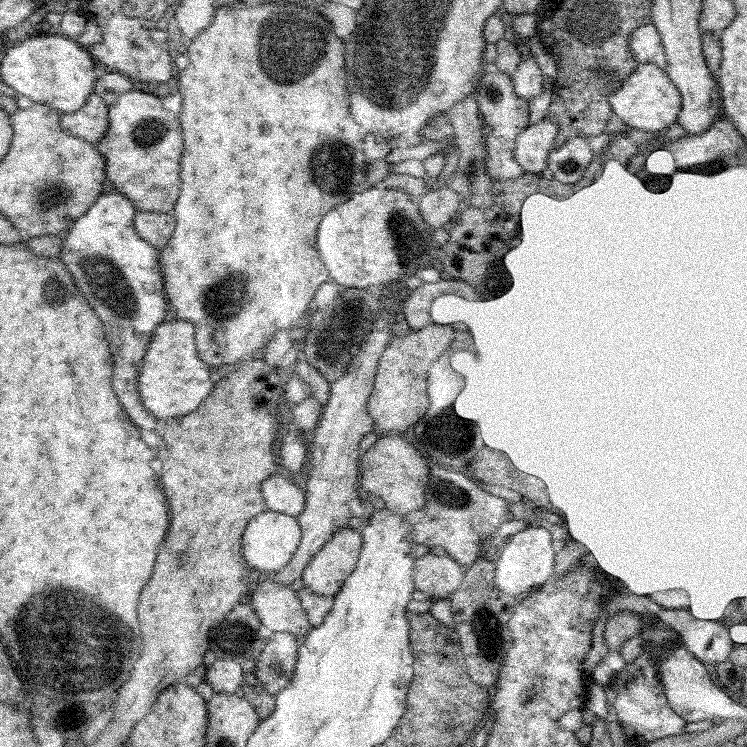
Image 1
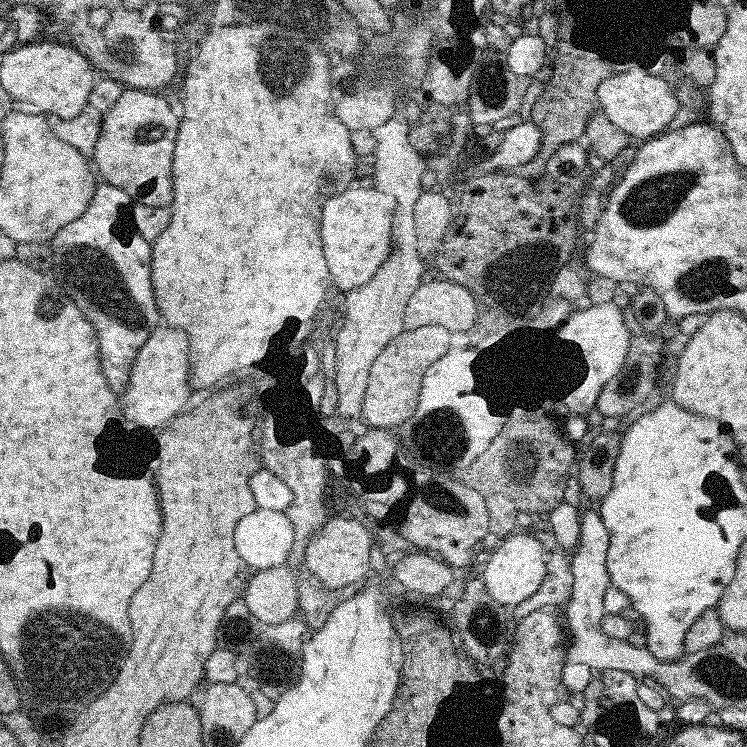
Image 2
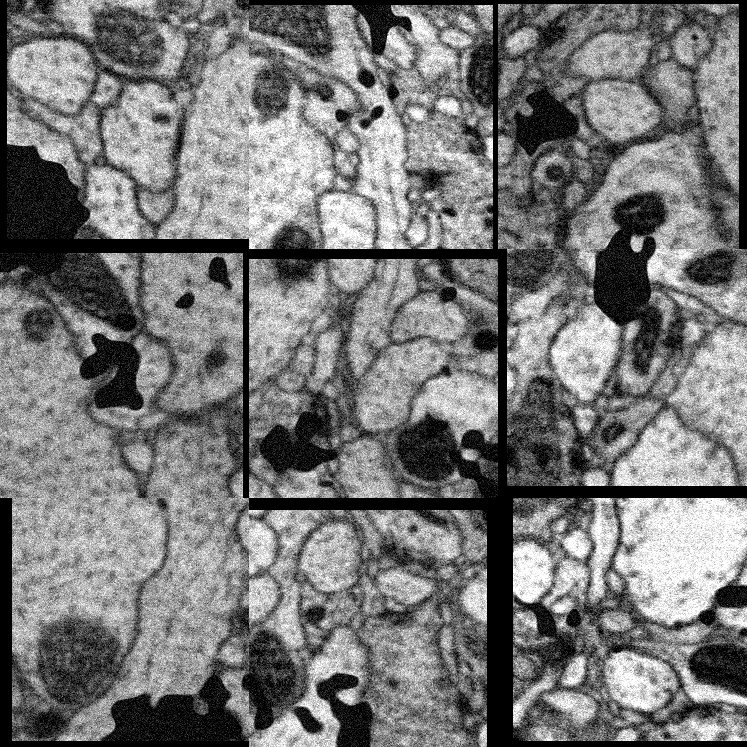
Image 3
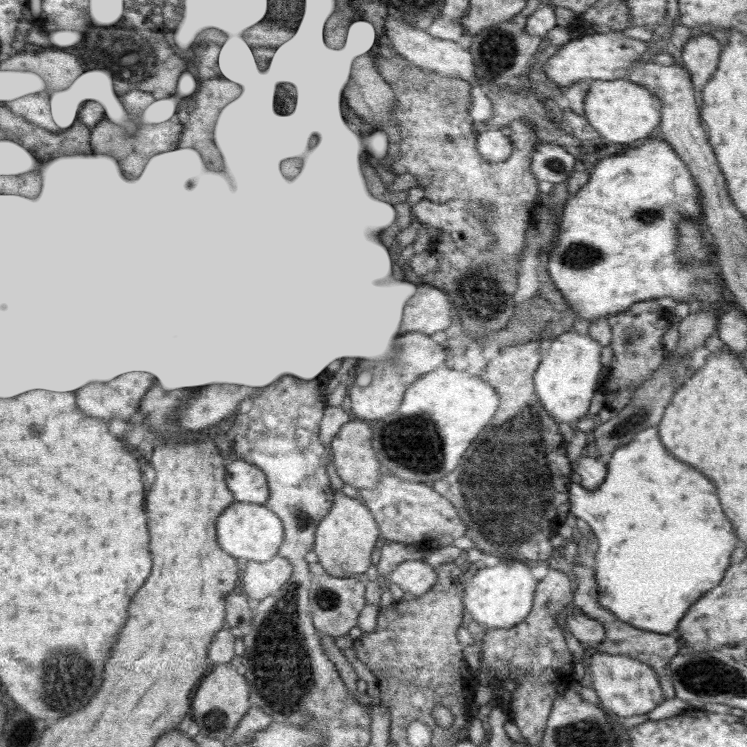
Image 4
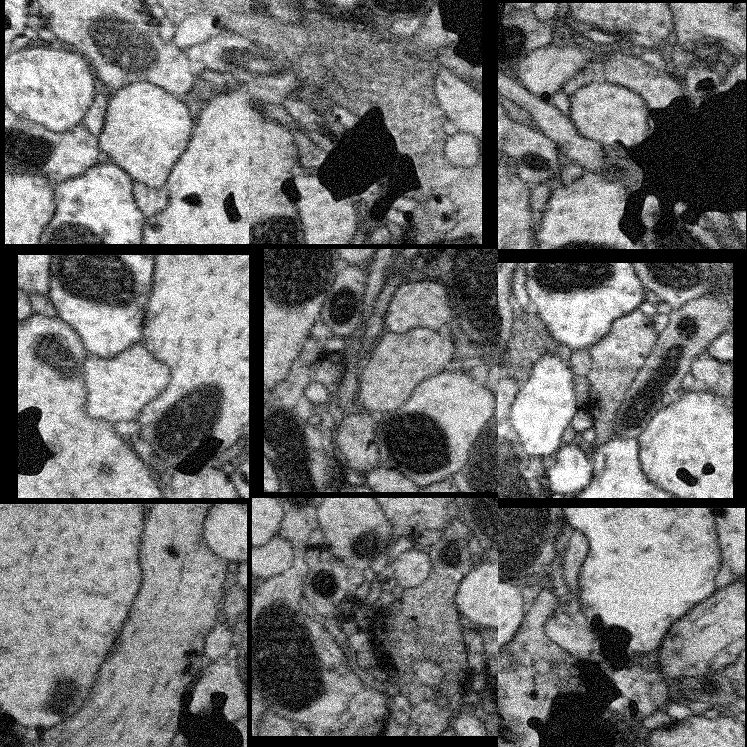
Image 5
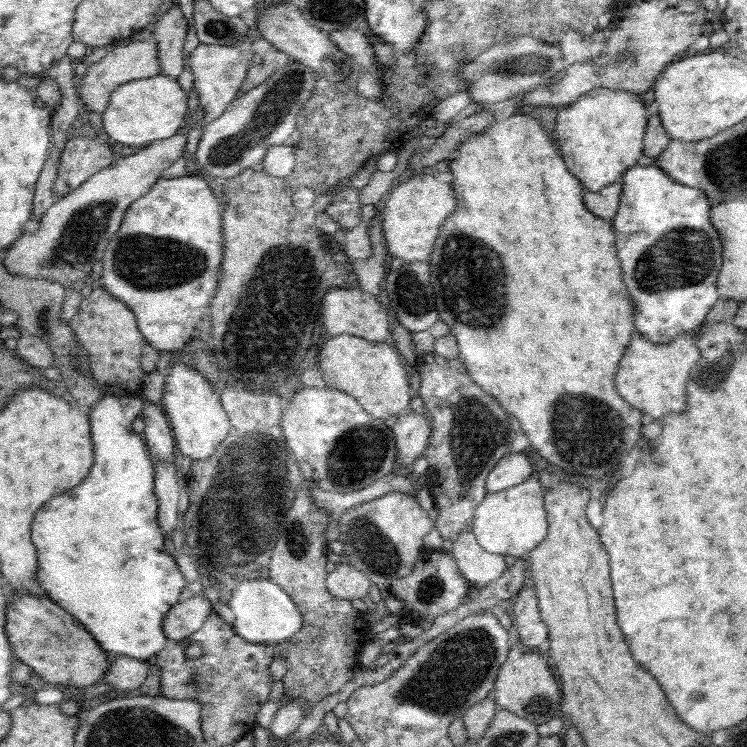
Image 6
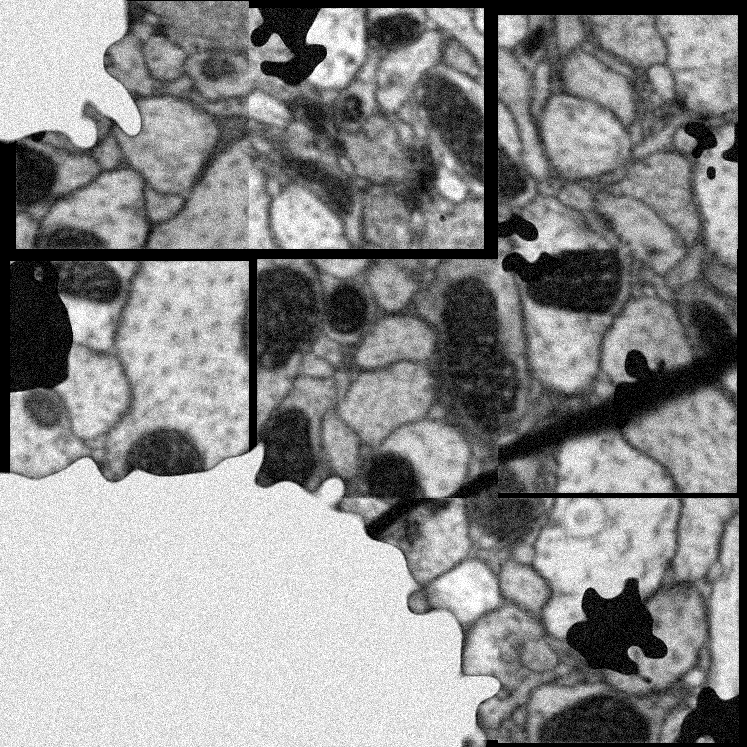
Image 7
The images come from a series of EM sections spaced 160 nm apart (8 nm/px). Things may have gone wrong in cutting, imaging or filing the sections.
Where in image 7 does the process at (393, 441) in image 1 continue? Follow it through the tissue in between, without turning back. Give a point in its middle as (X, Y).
(342, 444)

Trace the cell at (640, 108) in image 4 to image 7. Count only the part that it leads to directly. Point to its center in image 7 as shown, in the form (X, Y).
(581, 138)

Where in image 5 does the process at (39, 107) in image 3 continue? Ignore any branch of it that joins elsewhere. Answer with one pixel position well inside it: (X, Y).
(15, 144)

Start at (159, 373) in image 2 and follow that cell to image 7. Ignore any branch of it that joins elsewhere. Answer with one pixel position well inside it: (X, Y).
(94, 390)

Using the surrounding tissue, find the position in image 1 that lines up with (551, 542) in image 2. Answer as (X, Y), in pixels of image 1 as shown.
(551, 542)

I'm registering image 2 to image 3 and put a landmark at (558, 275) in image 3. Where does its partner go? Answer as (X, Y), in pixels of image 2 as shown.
(550, 287)

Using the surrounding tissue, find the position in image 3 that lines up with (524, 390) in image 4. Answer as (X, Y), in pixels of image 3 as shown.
(532, 378)

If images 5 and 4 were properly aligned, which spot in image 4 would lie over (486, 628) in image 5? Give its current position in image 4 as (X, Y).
(484, 640)

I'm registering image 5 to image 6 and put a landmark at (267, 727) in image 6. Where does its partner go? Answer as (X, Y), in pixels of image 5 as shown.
(481, 715)

